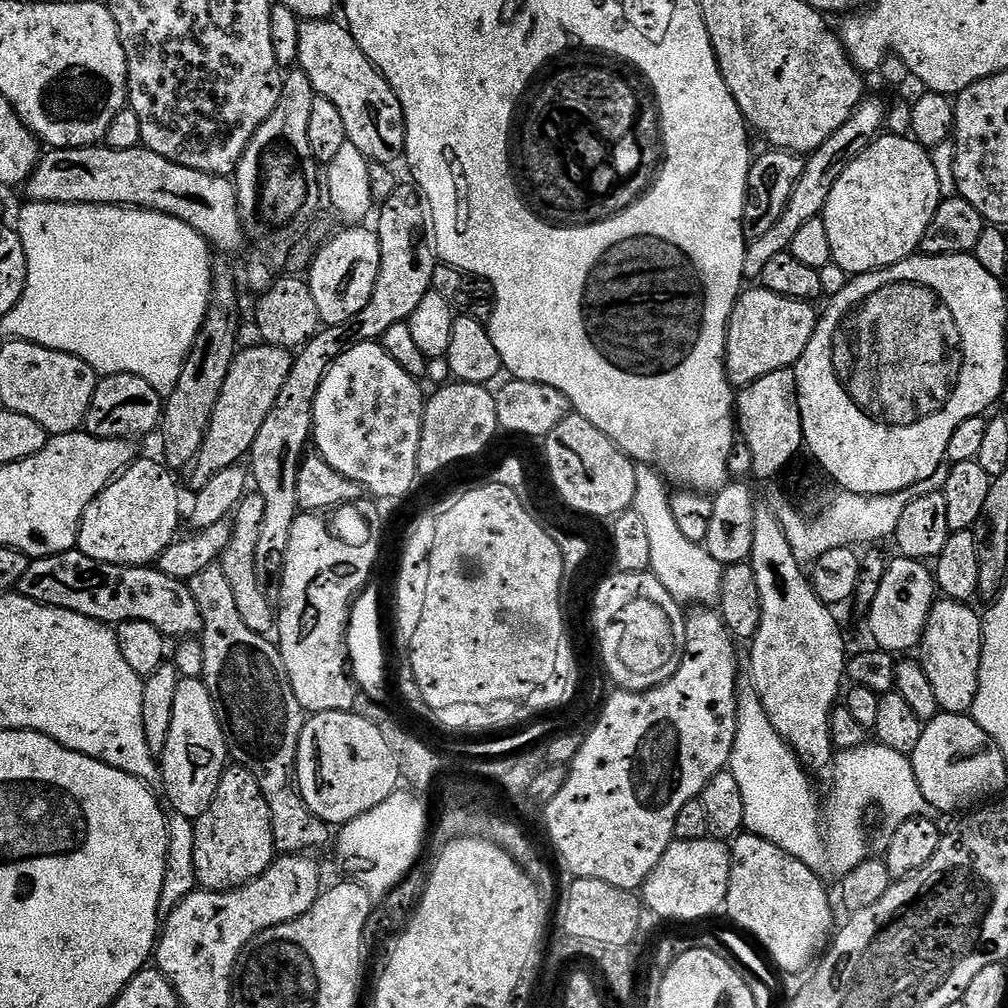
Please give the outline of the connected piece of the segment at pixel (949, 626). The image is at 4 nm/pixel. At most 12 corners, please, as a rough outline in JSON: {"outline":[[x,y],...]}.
{"outline":[[933,603],[922,667],[947,713],[981,691],[982,620]]}

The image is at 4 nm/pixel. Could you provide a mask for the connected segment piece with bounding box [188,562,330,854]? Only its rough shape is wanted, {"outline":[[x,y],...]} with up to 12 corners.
{"outline":[[219,563],[188,585],[236,628],[214,688],[231,759],[256,776],[276,852],[330,828],[294,787],[306,713],[277,645],[254,634]]}

